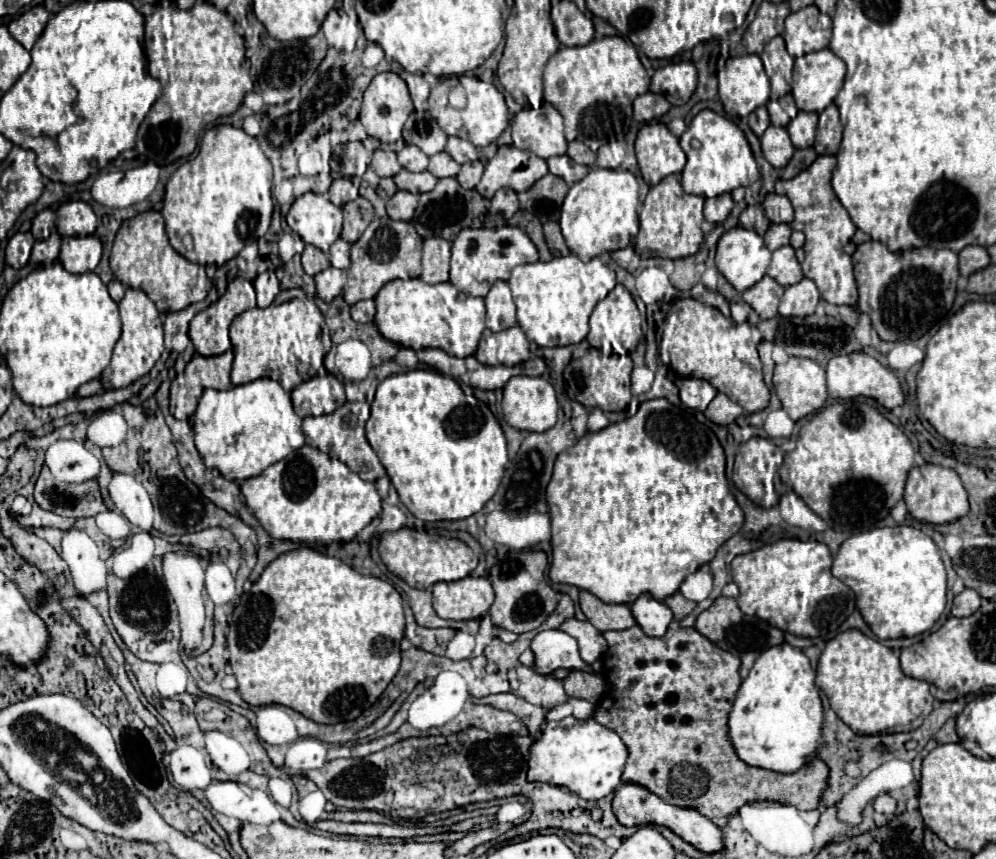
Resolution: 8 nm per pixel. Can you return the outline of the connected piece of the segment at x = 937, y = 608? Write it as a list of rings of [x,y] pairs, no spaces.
[[[914,526],[876,528],[842,542],[832,574],[856,594],[856,608],[880,638],[912,638],[928,632],[946,606],[946,570],[930,536]]]

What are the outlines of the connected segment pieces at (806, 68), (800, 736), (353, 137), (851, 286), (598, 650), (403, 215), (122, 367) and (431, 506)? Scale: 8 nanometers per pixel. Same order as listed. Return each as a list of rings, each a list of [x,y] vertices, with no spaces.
[[[830,48],[810,52],[810,54],[796,58],[794,60],[794,76],[792,76],[792,96],[796,100],[798,110],[822,112],[828,104],[832,104],[832,100],[840,92],[840,88],[844,84],[844,76],[846,76],[844,60],[840,60]]]
[[[784,642],[782,646],[766,650],[742,682],[730,712],[728,734],[736,754],[750,766],[784,774],[796,772],[804,764],[806,756],[814,754],[822,746],[820,699],[820,691],[814,686],[814,670],[800,648]]]
[[[358,120],[351,122],[349,127],[349,141],[363,141],[368,137],[364,126]]]
[[[818,156],[812,166],[800,172],[800,176],[792,180],[778,180],[776,192],[788,196],[794,206],[796,216],[790,226],[806,234],[806,244],[804,244],[806,258],[802,262],[804,276],[816,282],[820,296],[826,302],[856,306],[858,288],[852,272],[852,258],[844,252],[844,244],[850,242],[850,238],[856,232],[856,226],[832,190],[830,178],[834,166],[836,166],[836,156]]]
[[[566,620],[564,624],[560,624],[560,630],[564,630],[566,634],[570,634],[572,638],[578,640],[578,650],[580,650],[580,658],[586,664],[594,664],[608,648],[608,642],[604,640],[604,634],[600,630],[596,630],[588,620]]]
[[[398,190],[386,204],[388,216],[392,220],[410,220],[414,216],[416,204],[418,204],[418,196],[412,196],[412,192]]]
[[[128,288],[126,296],[120,300],[118,306],[120,306],[120,316],[122,316],[122,336],[114,346],[110,366],[102,374],[102,382],[106,390],[126,388],[128,384],[148,374],[164,350],[164,330],[162,330],[160,312],[142,290]]]
[[[410,370],[410,372],[404,372],[404,374],[392,374],[388,376],[376,390],[376,398],[372,402],[372,408],[370,408],[370,418],[366,422],[366,438],[370,442],[370,446],[376,450],[382,466],[386,468],[388,476],[390,476],[390,482],[392,486],[396,488],[402,504],[420,520],[460,520],[460,518],[468,518],[476,512],[480,512],[484,508],[484,504],[496,494],[498,486],[500,486],[500,480],[502,480],[502,474],[504,474],[504,464],[508,462],[508,454],[506,454],[506,438],[504,438],[504,432],[498,424],[498,420],[494,418],[494,414],[490,412],[490,408],[480,402],[473,395],[466,396],[462,392],[462,388],[458,386],[458,382],[450,376],[444,376],[440,372],[434,372],[434,370]]]

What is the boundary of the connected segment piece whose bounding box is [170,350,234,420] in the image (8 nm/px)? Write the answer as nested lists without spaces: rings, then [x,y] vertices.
[[[232,350],[212,358],[202,358],[200,354],[196,354],[187,363],[184,372],[171,382],[170,411],[173,416],[178,420],[188,420],[194,414],[198,399],[206,388],[231,388],[230,371],[233,359]]]

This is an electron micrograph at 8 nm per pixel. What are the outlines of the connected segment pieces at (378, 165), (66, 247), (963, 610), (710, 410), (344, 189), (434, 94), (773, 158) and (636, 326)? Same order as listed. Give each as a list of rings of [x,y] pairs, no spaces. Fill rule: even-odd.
[[[376,150],[372,156],[370,168],[378,176],[396,176],[402,170],[400,162],[396,160],[396,152],[392,152],[392,150]]]
[[[72,236],[62,238],[60,262],[72,274],[92,272],[102,256],[102,244],[98,236]]]
[[[964,588],[964,590],[954,598],[952,616],[964,618],[964,616],[974,614],[978,608],[980,608],[980,596],[978,596],[978,592],[972,590],[972,588]]]
[[[718,394],[708,404],[708,408],[706,408],[704,414],[706,414],[708,420],[712,420],[712,422],[716,422],[720,426],[728,426],[728,424],[732,424],[742,414],[742,408],[734,400],[730,400],[728,396]]]
[[[336,178],[328,190],[328,198],[336,206],[344,206],[346,202],[355,200],[359,196],[359,190],[352,184],[350,178]]]
[[[474,76],[444,78],[438,86],[432,88],[428,102],[430,102],[430,114],[436,118],[436,122],[440,124],[440,128],[448,136],[468,138],[478,148],[492,144],[510,124],[508,122],[508,106],[504,102],[502,92],[498,92],[498,88],[494,84],[486,84]],[[458,84],[464,88],[464,94],[466,94],[466,106],[464,108],[454,108],[454,106],[450,106],[450,100],[448,100],[450,90],[456,88]]]
[[[768,126],[768,130],[760,138],[760,142],[762,142],[764,158],[774,168],[784,168],[796,150],[786,128],[782,128],[782,126]]]
[[[616,284],[616,288],[596,304],[592,316],[590,316],[590,334],[588,334],[588,344],[602,350],[610,344],[612,350],[622,348],[624,352],[632,352],[638,346],[638,340],[642,336],[642,324],[640,324],[640,312],[636,308],[636,302],[632,298],[632,294],[622,286]]]

